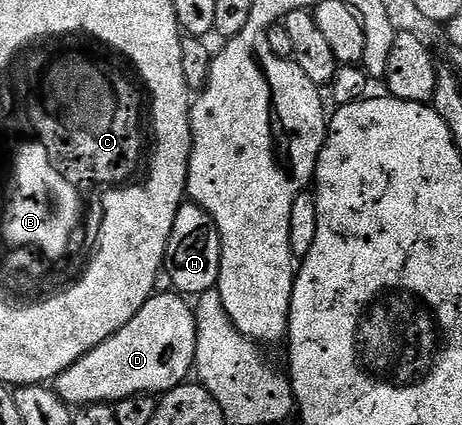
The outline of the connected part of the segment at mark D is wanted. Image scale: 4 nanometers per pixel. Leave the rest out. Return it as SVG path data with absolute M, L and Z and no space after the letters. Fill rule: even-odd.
M177 293L151 295L148 302L108 341L96 345L76 365L52 381L52 389L71 409L94 403L113 405L133 395L161 396L187 382L195 370L196 321L194 308ZM187 303L187 304L186 304Z

